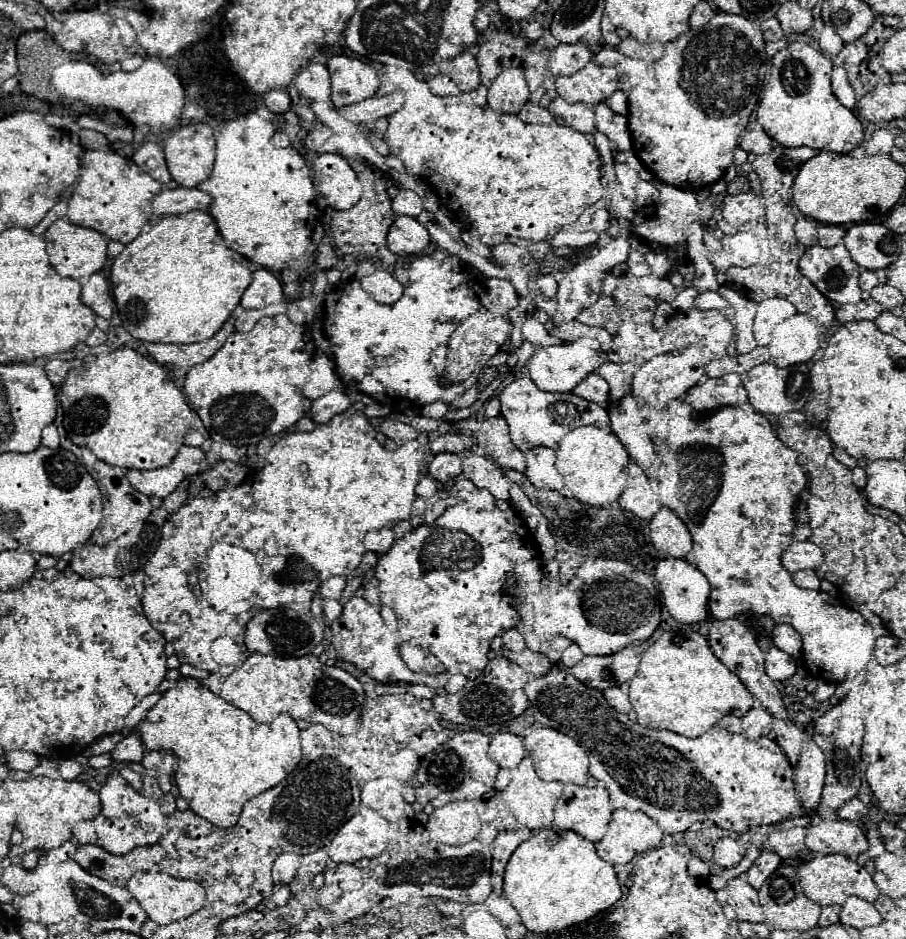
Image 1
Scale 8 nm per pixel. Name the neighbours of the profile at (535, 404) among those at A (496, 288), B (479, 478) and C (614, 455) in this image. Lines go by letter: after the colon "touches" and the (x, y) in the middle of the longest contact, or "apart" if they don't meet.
A: apart
B: apart
C: touches (579, 427)

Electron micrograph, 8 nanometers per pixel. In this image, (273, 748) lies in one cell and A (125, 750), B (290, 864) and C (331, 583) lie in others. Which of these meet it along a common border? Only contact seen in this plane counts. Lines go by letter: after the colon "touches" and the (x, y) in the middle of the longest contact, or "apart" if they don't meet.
A: touches (141, 743)
B: apart
C: apart

